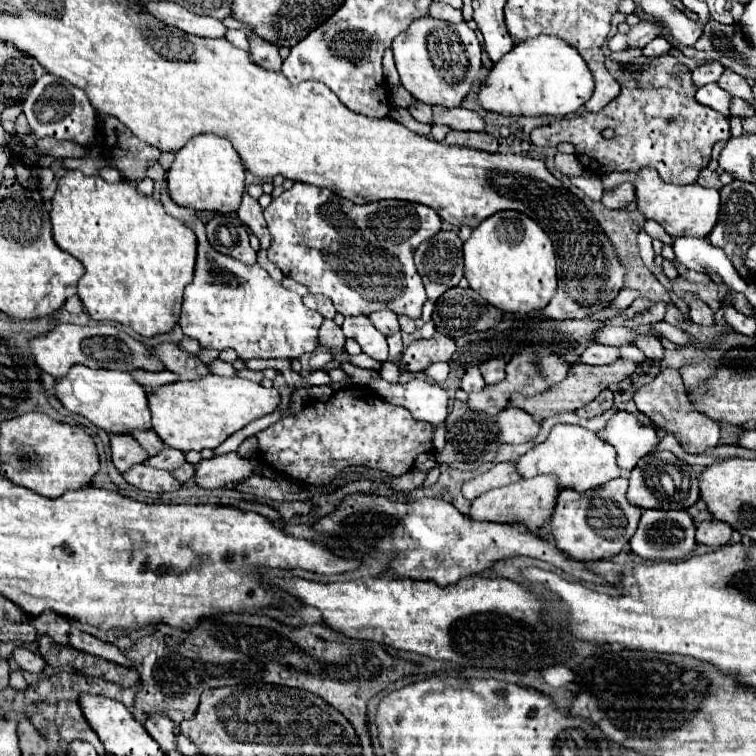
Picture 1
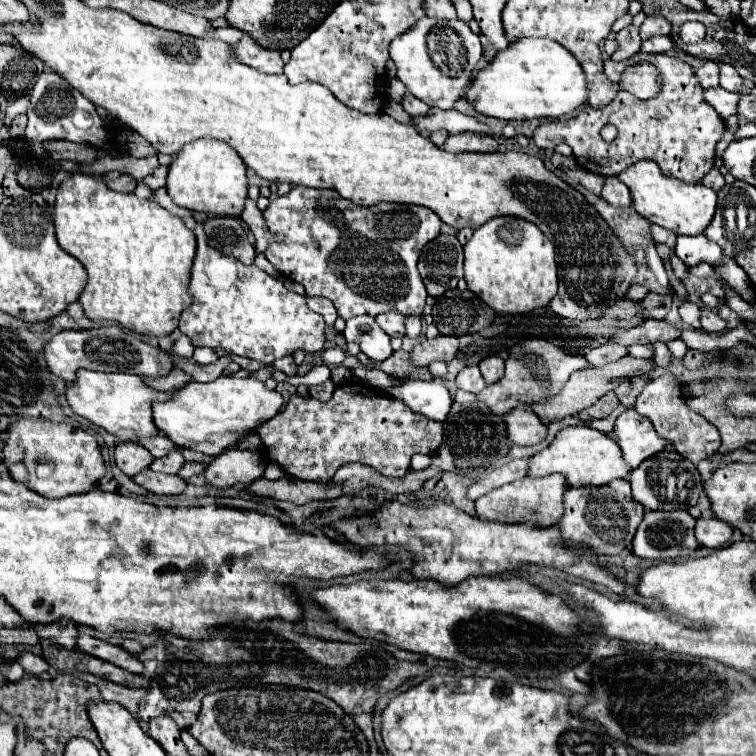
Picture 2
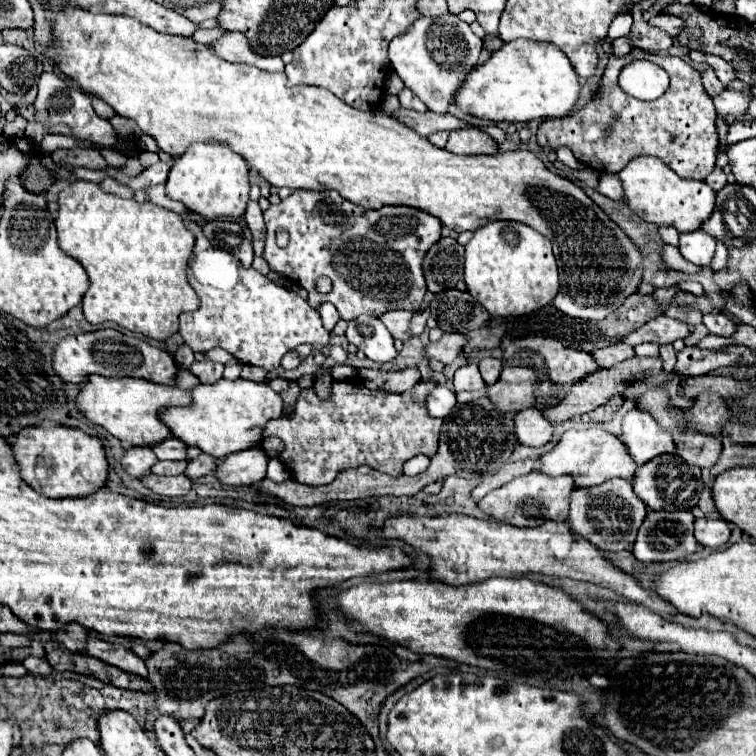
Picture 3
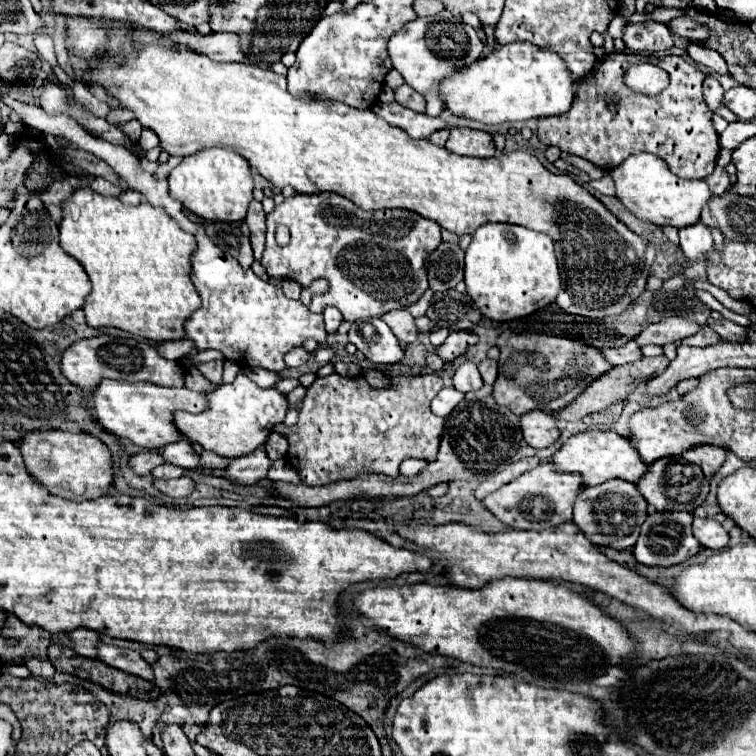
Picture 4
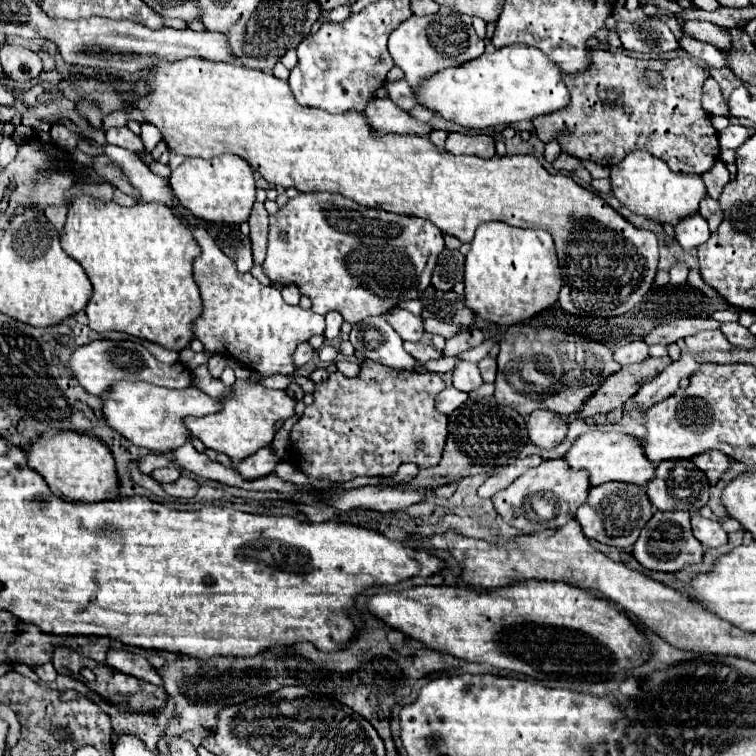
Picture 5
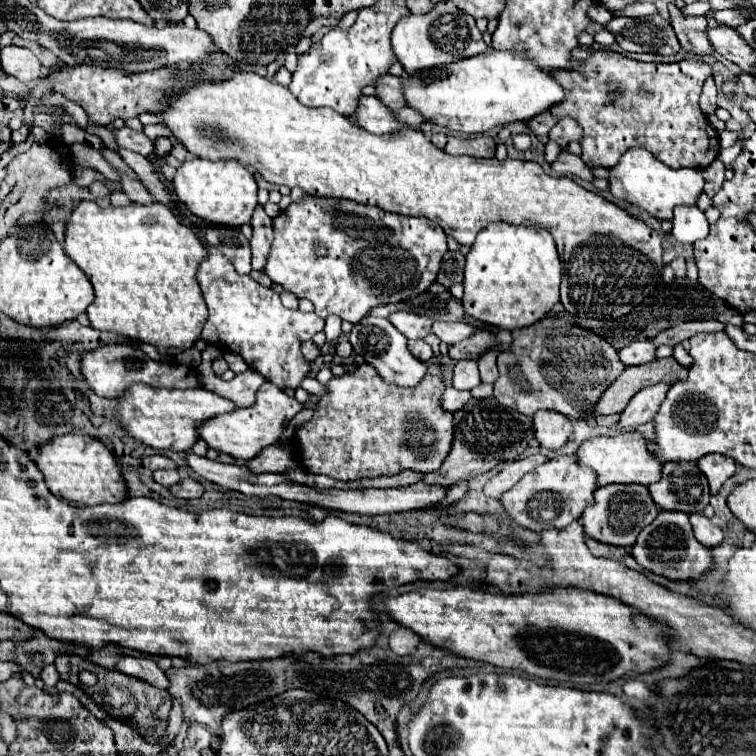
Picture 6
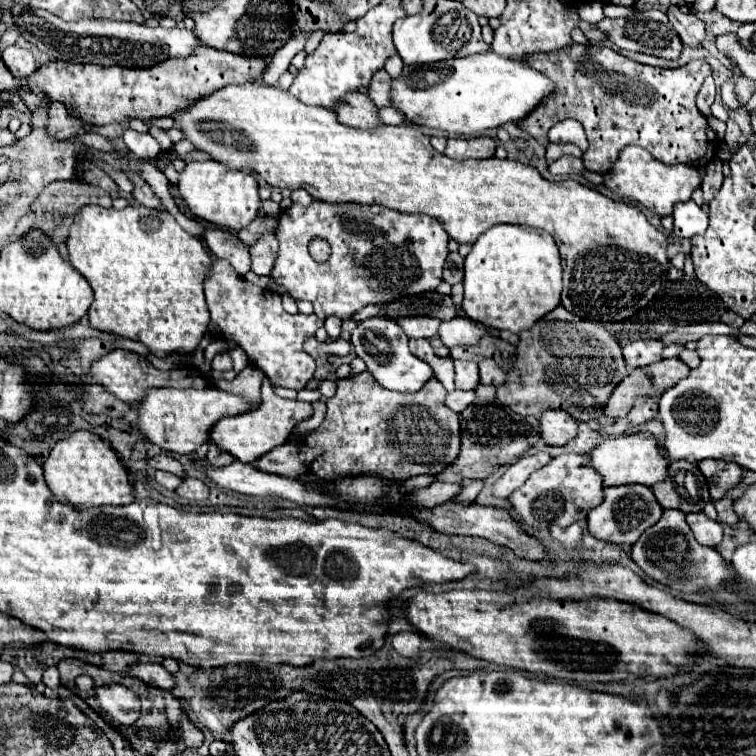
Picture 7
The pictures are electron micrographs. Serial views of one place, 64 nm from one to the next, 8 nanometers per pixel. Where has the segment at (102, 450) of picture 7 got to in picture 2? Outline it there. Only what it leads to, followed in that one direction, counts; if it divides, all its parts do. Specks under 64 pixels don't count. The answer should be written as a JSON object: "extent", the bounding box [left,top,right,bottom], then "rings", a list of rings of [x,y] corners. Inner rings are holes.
{"extent":[4,420,104,498],"rings":[[[18,420],[12,424],[6,432],[6,444],[4,444],[4,462],[12,474],[14,480],[24,482],[34,492],[46,496],[46,498],[64,498],[70,494],[86,494],[92,488],[98,486],[98,480],[104,476],[104,458],[100,454],[100,446],[96,438],[80,428],[74,428],[70,424],[54,424],[50,420]]]}

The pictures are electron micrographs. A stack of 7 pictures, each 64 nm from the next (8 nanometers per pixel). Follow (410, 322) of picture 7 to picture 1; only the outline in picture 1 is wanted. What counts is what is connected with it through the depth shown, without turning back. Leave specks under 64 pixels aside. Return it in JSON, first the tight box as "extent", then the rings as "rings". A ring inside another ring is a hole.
{"extent":[368,310,400,336],"rings":[[[380,310],[380,312],[374,312],[368,316],[372,320],[372,324],[386,336],[394,334],[394,332],[400,332],[400,324],[398,324],[398,314],[394,312],[388,312],[388,310]]]}

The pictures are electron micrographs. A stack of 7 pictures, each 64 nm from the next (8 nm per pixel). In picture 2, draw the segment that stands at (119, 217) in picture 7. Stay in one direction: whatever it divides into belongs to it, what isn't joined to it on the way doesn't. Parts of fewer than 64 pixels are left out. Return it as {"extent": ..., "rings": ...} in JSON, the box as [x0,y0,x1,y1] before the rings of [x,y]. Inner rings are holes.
{"extent":[54,174,196,336],"rings":[[[74,174],[58,188],[54,226],[60,248],[80,260],[88,272],[88,284],[80,294],[80,304],[90,320],[114,320],[144,336],[168,336],[178,328],[180,314],[192,304],[188,282],[196,252],[196,238],[178,216],[172,216],[150,198],[140,200],[134,194],[120,194],[106,188],[102,180]]]}

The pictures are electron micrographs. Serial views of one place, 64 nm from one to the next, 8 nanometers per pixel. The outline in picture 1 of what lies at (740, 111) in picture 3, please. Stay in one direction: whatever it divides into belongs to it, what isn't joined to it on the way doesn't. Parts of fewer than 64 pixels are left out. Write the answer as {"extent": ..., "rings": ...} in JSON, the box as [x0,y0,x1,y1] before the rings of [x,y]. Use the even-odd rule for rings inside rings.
{"extent":[696,84,732,116],"rings":[[[706,84],[706,86],[698,88],[696,100],[698,100],[700,104],[704,104],[704,106],[714,108],[716,112],[720,112],[720,114],[724,114],[724,116],[730,116],[728,104],[730,104],[732,96],[730,96],[726,90],[722,90],[718,84]]]}

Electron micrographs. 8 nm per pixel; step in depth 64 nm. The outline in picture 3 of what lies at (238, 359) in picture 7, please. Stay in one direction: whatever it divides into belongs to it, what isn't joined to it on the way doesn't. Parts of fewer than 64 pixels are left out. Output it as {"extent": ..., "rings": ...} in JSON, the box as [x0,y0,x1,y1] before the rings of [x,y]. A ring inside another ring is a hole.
{"extent":[160,380,284,458],"rings":[[[218,380],[212,386],[196,386],[192,390],[194,404],[188,408],[166,408],[160,412],[160,420],[170,428],[170,432],[186,442],[188,446],[198,446],[202,452],[216,458],[226,458],[228,454],[248,450],[262,442],[262,430],[268,420],[280,418],[284,414],[284,402],[278,392],[268,384],[258,384],[252,380]]]}

